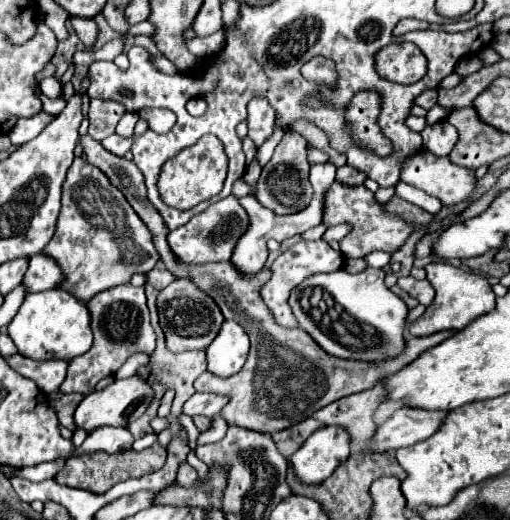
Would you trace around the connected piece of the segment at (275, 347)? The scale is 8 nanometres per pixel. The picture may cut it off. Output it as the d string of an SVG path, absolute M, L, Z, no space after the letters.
M91 136L81 138L81 144L85 150L87 162L107 174L111 184L125 194L127 202L133 206L133 210L145 222L145 226L153 234L153 244L159 252L161 262L165 264L165 268L171 274L175 274L177 278L191 280L201 292L209 294L217 302L225 320L235 320L249 332L251 352L249 352L247 364L243 366L243 370L239 374L229 376L229 378L217 378L215 374L203 372L195 380L197 392L225 394L231 398L229 404L221 410L221 416L229 424L237 424L237 426L243 426L249 430L259 430L265 434L285 430L287 426L293 426L293 424L309 418L311 414L315 414L317 410L325 408L327 404L331 404L339 398L345 398L349 394L363 392L363 390L377 386L381 382L381 378L395 374L395 370L401 370L405 364L413 362L421 352L437 346L439 342L443 342L451 336L451 332L437 332L437 334L425 336L425 338L409 338L403 354L397 358L389 358L385 362L341 360L341 358L333 358L333 356L325 354L325 350L321 350L321 346L317 346L317 342L313 342L313 338L309 338L309 334L305 334L305 330L301 330L301 328L285 330L283 326L275 324L273 316L269 314L267 306L263 304L263 300L259 296L259 290L265 284L265 280L269 280L271 270L259 270L253 278L241 278L241 274L237 274L237 268L233 268L233 262L217 262L217 264L209 262L209 264L201 264L201 266L185 266L183 262L177 262L173 250L169 250L169 244L167 244L169 232L165 230L165 222L161 222L159 210L155 210L155 206L149 206L147 186L145 186L145 178L143 178L141 170L133 162L107 152Z

